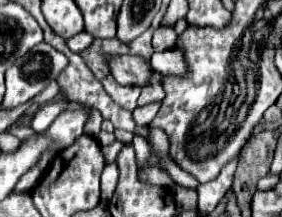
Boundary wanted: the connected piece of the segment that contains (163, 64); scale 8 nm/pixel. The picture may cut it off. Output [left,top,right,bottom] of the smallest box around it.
[150,48,188,76]

